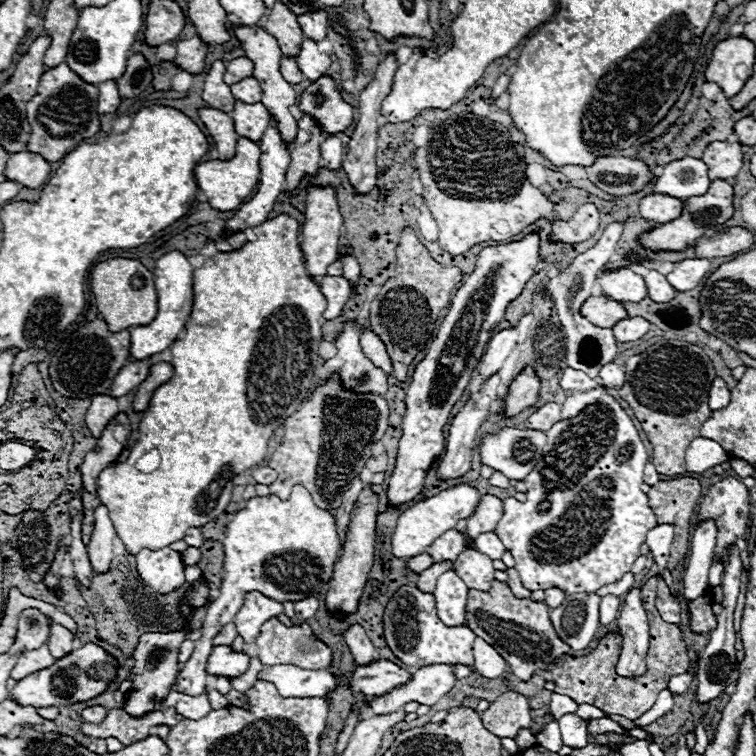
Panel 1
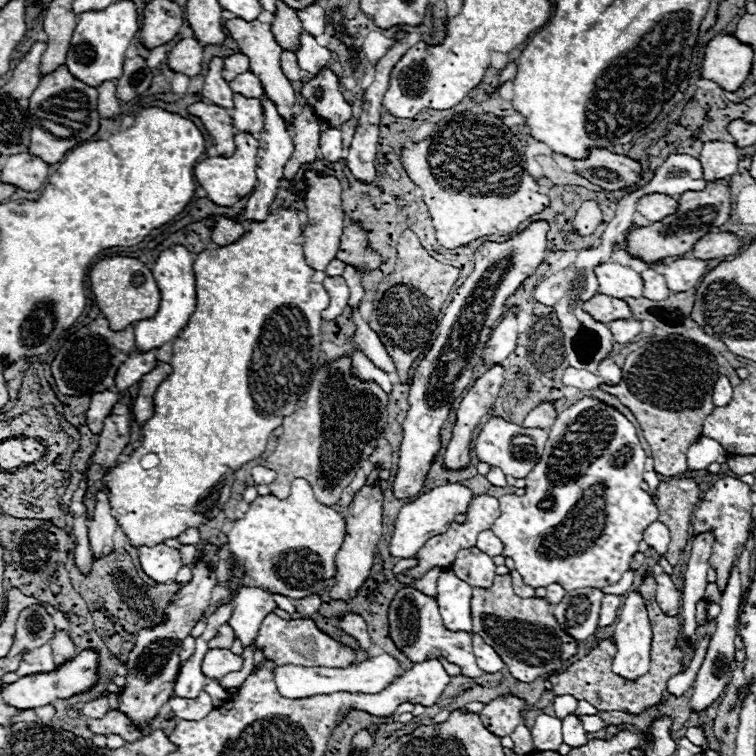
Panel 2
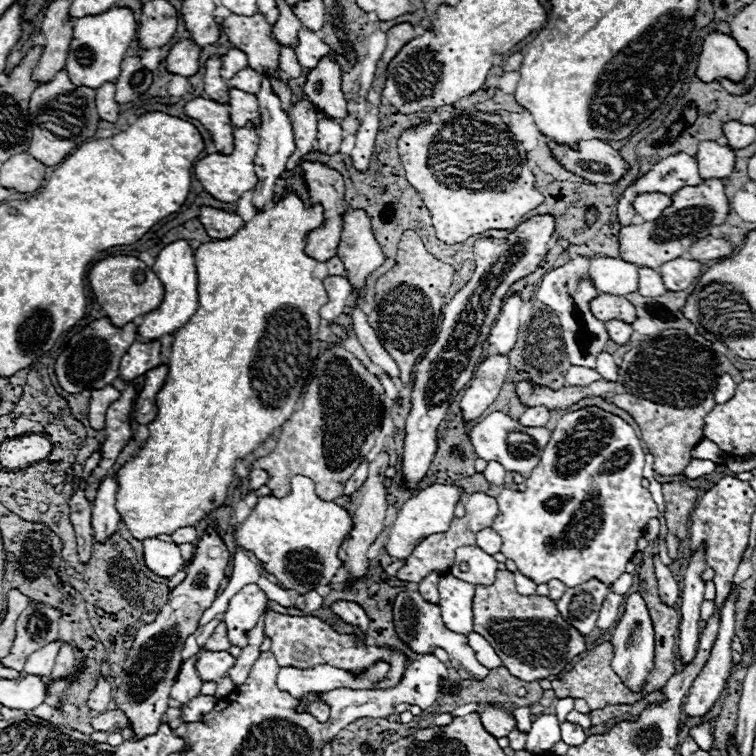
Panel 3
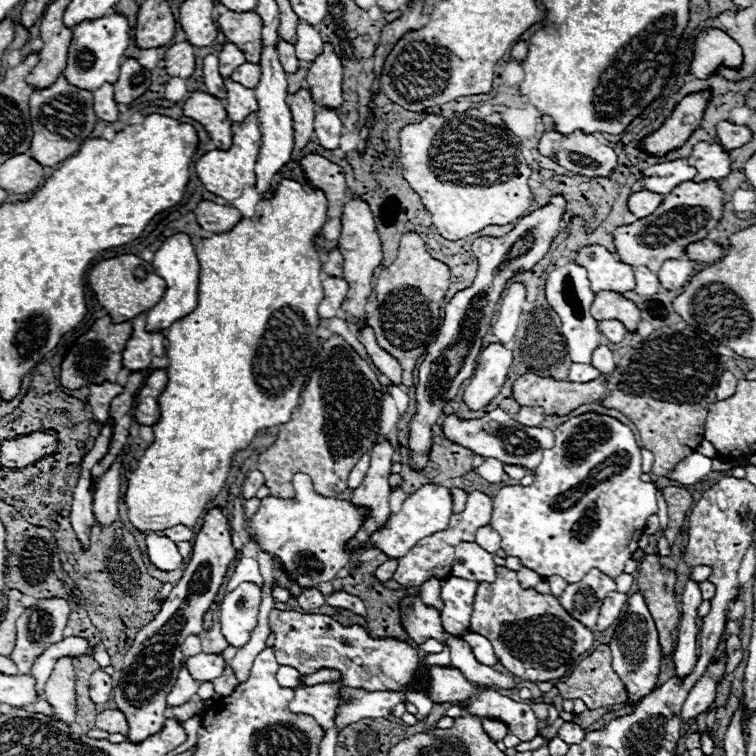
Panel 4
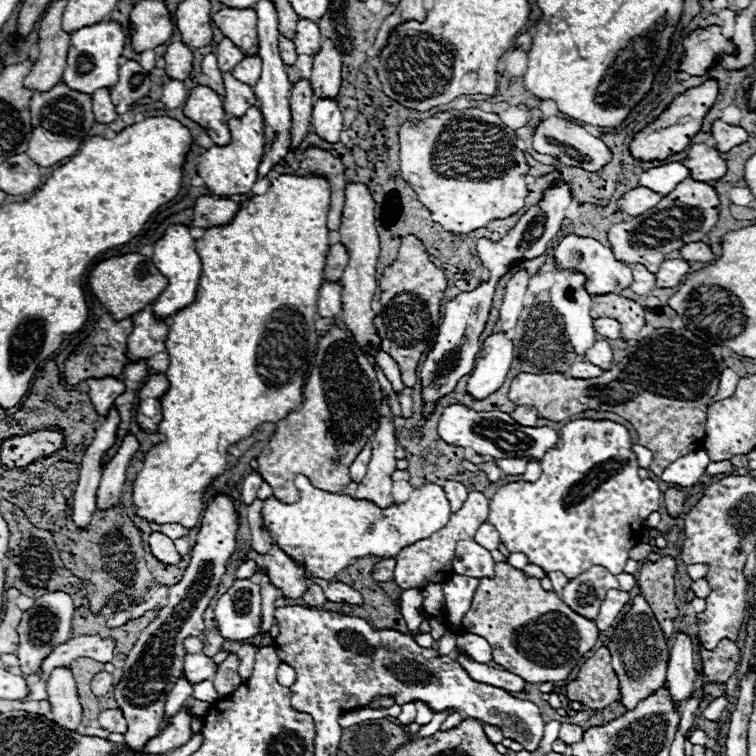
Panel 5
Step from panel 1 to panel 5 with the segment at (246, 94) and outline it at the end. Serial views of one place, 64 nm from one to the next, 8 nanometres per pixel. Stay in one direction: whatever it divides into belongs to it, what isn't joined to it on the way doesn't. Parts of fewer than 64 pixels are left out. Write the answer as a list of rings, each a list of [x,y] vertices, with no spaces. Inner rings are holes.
[[[258,54],[256,56],[244,56],[242,62],[238,62],[234,66],[234,70],[232,70],[234,78],[242,80],[244,84],[254,86],[258,82],[258,78],[260,78],[260,64],[262,64],[262,60],[260,60]]]

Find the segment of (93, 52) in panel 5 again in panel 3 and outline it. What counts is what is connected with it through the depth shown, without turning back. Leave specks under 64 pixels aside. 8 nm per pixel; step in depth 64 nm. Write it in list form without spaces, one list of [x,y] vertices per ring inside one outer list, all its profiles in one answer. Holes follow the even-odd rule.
[[[110,8],[100,16],[84,16],[74,22],[74,36],[68,50],[66,72],[76,86],[100,88],[104,82],[114,82],[120,74],[124,54],[136,34],[136,20],[128,8]]]

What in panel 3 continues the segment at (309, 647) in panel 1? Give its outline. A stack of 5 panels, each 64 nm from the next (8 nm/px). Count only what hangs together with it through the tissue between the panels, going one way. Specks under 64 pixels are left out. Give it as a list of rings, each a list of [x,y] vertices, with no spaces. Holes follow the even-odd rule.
[[[270,610],[266,614],[264,630],[266,630],[266,636],[272,638],[270,652],[274,652],[280,666],[294,666],[294,668],[304,670],[304,668],[312,668],[318,664],[330,664],[334,668],[342,668],[342,670],[348,670],[348,672],[358,676],[362,672],[362,668],[366,670],[368,666],[372,666],[380,660],[388,662],[390,670],[388,670],[386,678],[374,684],[374,688],[378,688],[378,690],[394,688],[396,684],[400,684],[404,670],[406,670],[406,664],[408,664],[408,656],[404,650],[368,646],[360,636],[338,634],[328,622],[324,622],[316,616],[288,616],[288,614],[278,614],[278,612]]]

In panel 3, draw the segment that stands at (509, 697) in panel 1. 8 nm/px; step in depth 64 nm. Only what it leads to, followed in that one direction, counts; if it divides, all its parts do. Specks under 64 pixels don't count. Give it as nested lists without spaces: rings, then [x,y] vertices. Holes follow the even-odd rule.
[[[492,704],[484,706],[484,710],[480,712],[480,718],[486,732],[490,732],[494,738],[508,736],[516,726],[516,720],[512,720],[512,716],[504,708],[498,708]]]

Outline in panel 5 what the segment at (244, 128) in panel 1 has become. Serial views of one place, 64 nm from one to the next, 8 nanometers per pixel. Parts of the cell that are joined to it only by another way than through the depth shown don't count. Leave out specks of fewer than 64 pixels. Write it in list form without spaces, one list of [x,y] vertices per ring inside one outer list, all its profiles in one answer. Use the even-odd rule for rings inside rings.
[[[222,72],[222,80],[226,86],[226,94],[222,96],[222,108],[230,118],[242,116],[242,112],[246,112],[246,106],[256,104],[252,88],[248,84],[242,84],[240,80],[234,80],[232,72]]]

